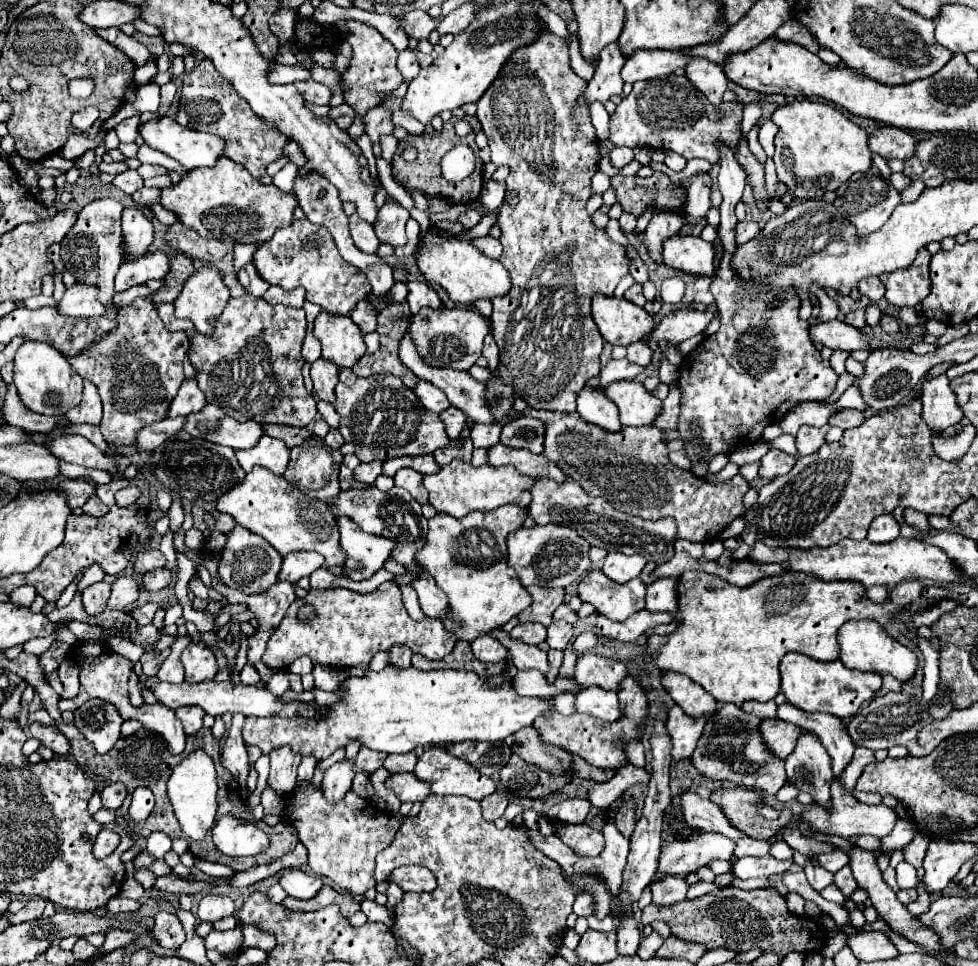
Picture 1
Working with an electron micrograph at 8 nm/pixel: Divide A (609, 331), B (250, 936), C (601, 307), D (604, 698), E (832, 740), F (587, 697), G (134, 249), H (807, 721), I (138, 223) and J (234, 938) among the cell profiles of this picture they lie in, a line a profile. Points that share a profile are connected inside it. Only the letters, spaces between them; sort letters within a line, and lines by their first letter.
A C
B
D F
E H
G I
J

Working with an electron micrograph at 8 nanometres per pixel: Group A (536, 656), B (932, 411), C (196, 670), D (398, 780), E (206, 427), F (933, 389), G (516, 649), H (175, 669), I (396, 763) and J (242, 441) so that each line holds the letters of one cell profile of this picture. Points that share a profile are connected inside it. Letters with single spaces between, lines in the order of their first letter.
A G
B F
C
D
E J
H
I

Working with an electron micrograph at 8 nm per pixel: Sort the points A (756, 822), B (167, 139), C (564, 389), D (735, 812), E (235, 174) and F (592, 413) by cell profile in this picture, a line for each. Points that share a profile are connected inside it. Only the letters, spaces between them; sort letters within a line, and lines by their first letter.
A D
B
C
E
F

